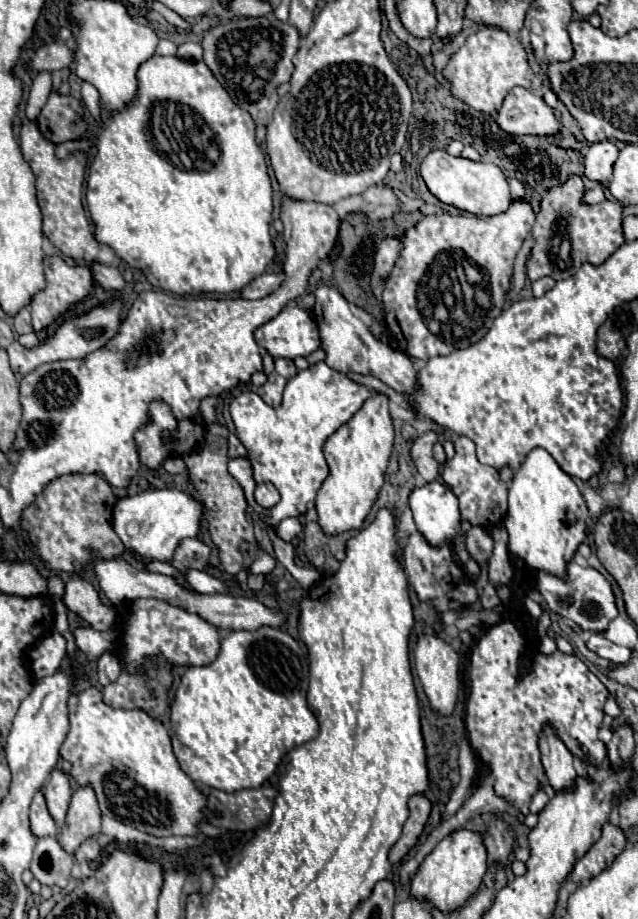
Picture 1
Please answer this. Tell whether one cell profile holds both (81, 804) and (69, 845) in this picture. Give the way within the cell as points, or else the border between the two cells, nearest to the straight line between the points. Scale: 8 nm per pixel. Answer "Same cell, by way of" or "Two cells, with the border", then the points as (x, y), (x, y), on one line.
Same cell, by way of (77, 825)

